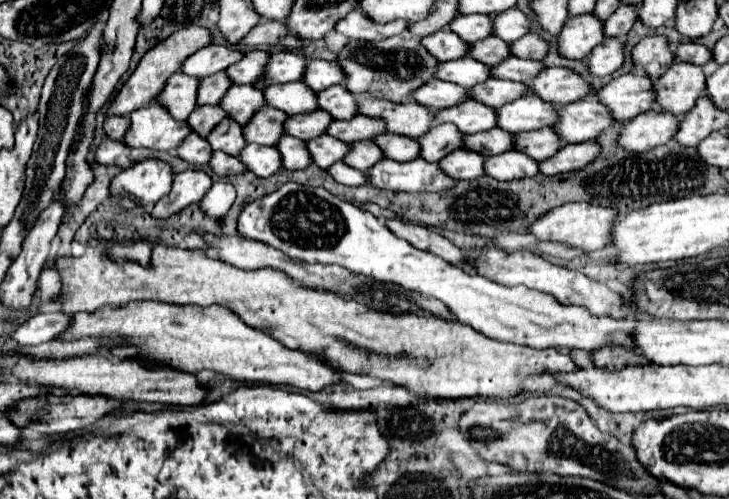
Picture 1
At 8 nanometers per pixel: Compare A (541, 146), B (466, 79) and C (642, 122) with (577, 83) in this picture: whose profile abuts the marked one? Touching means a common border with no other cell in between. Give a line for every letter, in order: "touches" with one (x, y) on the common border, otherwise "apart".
A: apart
B: apart
C: apart

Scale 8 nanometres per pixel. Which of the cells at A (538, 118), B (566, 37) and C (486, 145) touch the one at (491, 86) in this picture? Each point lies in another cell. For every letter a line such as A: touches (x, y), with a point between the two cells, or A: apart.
A: touches (512, 100)
B: apart
C: apart

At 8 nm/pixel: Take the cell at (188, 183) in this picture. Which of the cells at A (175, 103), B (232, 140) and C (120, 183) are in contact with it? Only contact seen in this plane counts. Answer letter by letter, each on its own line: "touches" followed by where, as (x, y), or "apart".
A: apart
B: apart
C: touches (165, 195)

